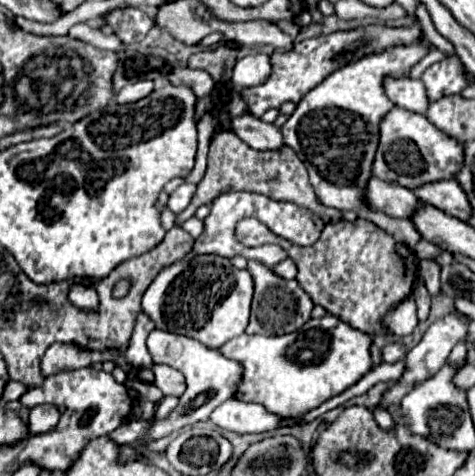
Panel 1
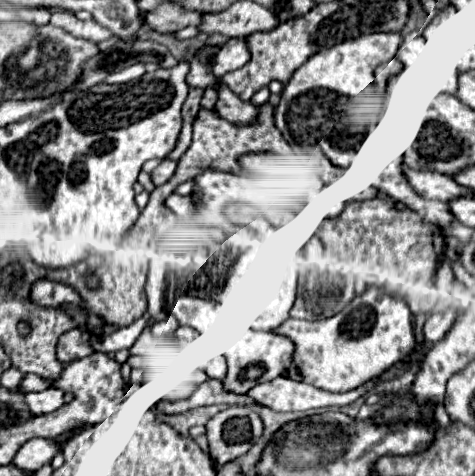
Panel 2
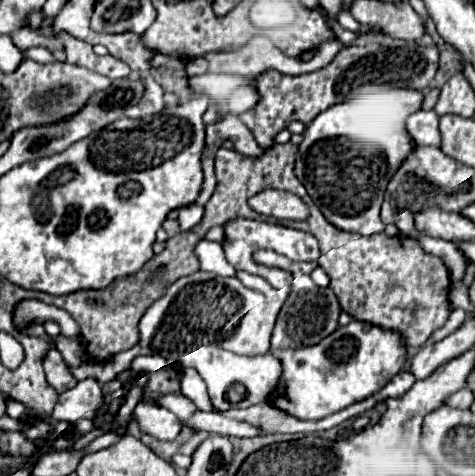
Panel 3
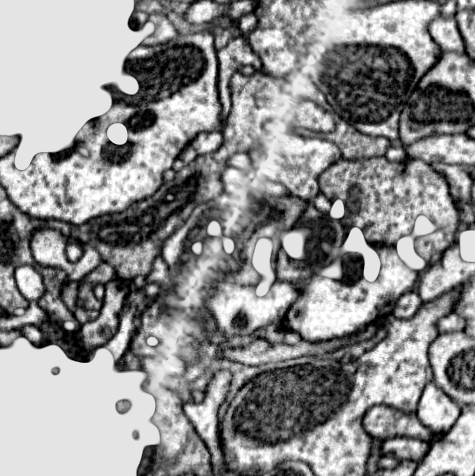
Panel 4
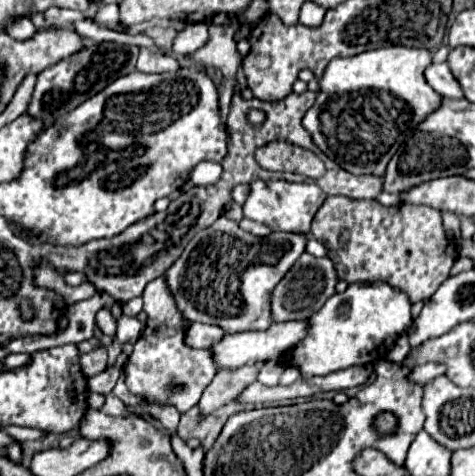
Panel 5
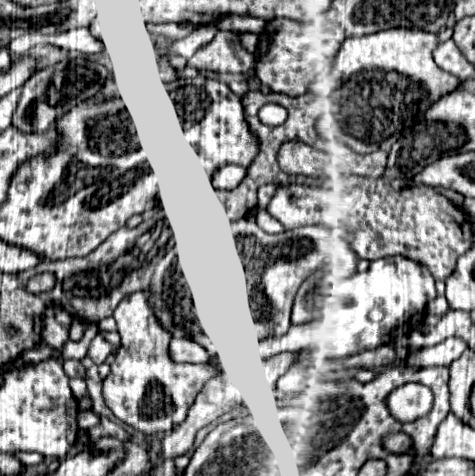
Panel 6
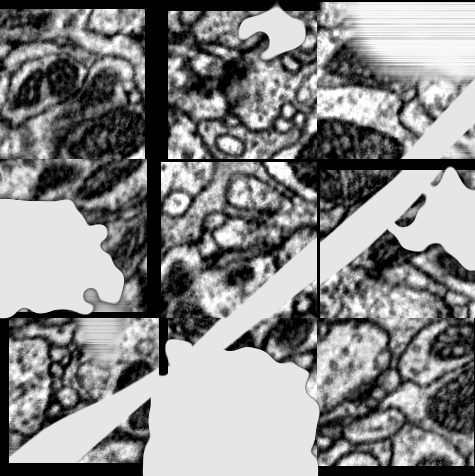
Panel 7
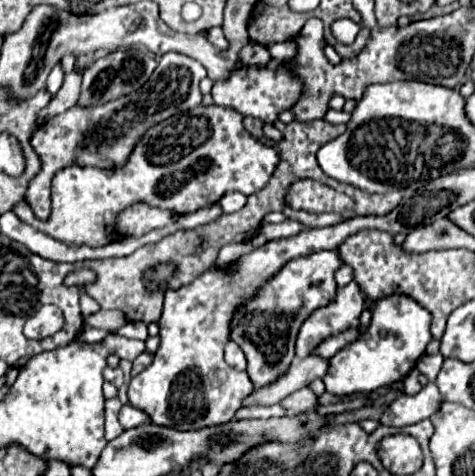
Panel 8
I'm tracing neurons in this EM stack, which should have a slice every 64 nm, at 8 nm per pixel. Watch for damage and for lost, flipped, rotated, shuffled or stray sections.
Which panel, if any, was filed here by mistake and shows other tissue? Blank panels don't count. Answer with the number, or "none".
none

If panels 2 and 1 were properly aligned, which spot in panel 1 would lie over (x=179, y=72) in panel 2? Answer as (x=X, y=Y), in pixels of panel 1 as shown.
(x=190, y=84)

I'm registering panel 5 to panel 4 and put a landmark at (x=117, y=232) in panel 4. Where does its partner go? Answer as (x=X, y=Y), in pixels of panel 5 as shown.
(x=113, y=262)

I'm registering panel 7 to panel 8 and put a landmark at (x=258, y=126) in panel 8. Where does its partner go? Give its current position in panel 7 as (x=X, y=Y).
(x=211, y=132)

